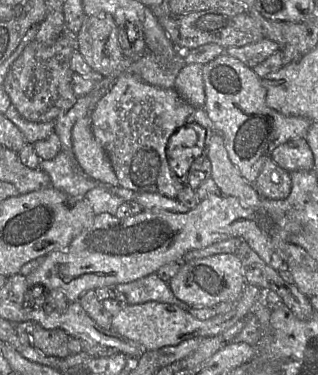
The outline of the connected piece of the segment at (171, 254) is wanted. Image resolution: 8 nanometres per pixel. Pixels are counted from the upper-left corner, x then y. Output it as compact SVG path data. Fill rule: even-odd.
M209 194L186 213L150 209L125 218L109 213L97 214L91 226L82 231L67 248L43 256L38 268L25 278L28 289L33 285L41 285L47 291L60 289L71 303L79 301L88 290L138 280L182 258L188 251L231 238L247 242L274 269L287 267L277 253L282 244L289 243L287 231L260 210L243 207L235 197Z

